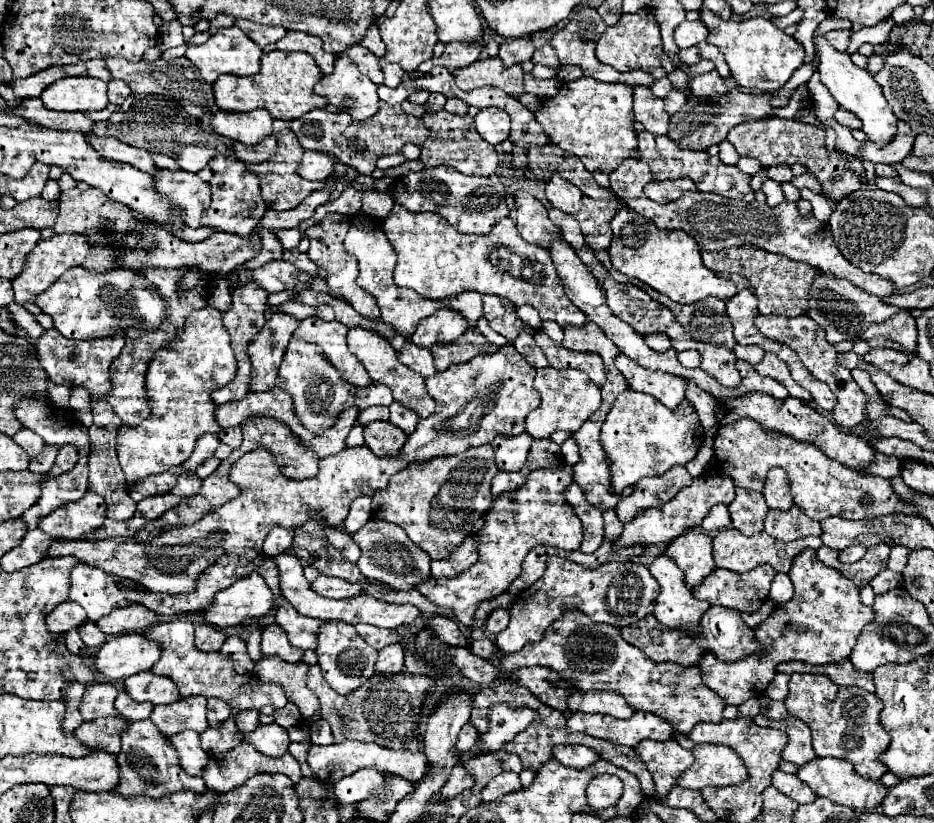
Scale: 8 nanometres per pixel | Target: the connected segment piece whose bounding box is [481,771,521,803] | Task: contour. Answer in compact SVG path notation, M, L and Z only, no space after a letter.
M511 771L509 773L499 773L497 777L493 777L487 783L481 797L483 797L485 803L491 803L491 801L495 801L495 799L499 799L499 797L511 793L511 791L519 791L519 789L521 789L521 783L519 783L517 773L511 773Z

